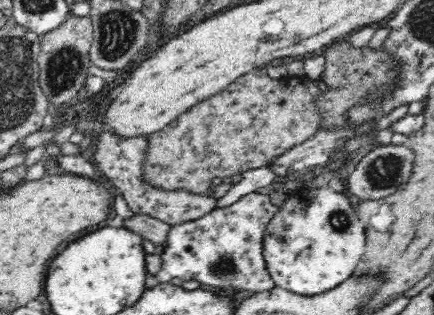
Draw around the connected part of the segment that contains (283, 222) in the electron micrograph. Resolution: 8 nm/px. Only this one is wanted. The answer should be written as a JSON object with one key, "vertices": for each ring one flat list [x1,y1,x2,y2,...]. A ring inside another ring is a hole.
{"vertices":[[303,187,302,191,291,194,287,201,283,201,283,205,279,206,279,211,269,221,266,236,263,239,263,257,267,264,267,271,277,287,299,295,313,296,325,293,337,287,339,283,343,283,345,279,349,279,355,267,363,259,366,245,366,229,351,206,347,192,337,193,328,187,321,189],[335,223,349,223,349,231,339,233,333,227]]}

